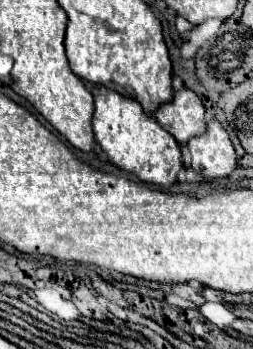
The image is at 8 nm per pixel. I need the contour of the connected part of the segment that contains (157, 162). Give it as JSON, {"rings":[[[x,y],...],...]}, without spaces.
{"rings":[[[94,86],[92,92],[96,104],[92,128],[110,162],[124,172],[136,174],[146,184],[170,188],[178,180],[178,172],[182,168],[182,152],[174,136],[162,130],[156,118],[146,114],[136,100],[124,98],[118,92],[110,92],[104,86]]]}

